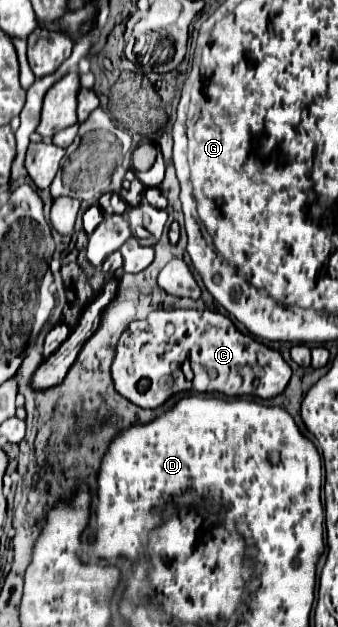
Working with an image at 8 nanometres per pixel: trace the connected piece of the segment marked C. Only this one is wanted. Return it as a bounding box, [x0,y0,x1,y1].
[112,309,292,409]

